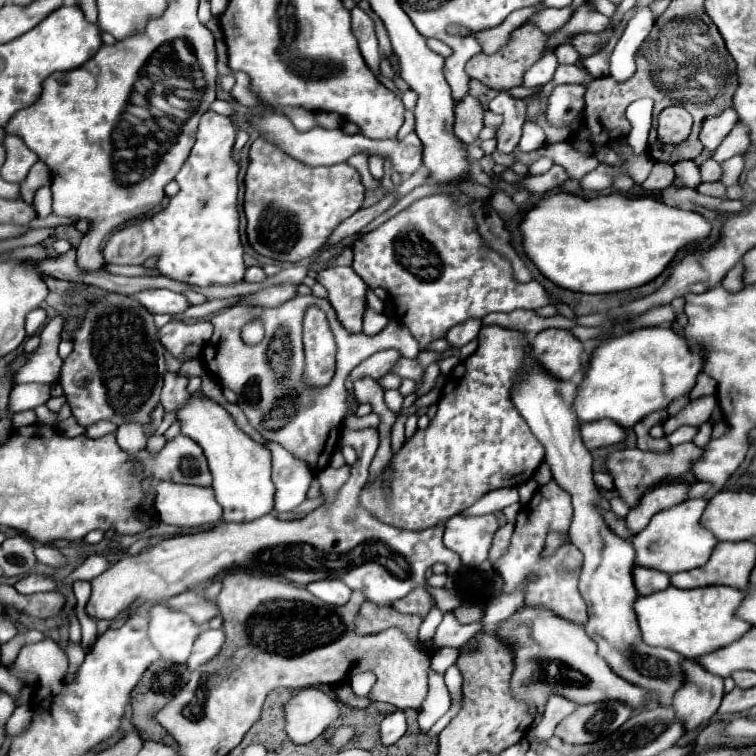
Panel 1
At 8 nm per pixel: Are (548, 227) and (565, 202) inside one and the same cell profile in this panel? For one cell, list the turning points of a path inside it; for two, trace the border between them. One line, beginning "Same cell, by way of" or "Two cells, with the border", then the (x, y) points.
Same cell, by way of (549, 209)

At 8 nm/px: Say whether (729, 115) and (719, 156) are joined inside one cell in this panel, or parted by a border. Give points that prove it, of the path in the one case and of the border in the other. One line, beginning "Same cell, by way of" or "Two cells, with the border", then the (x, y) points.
Two cells, with the border (713, 151), (716, 151), (716, 148), (720, 145), (720, 142), (722, 142), (722, 140), (734, 129), (734, 126), (738, 122)

